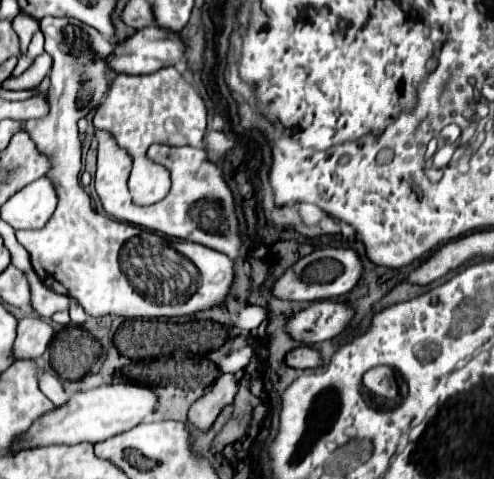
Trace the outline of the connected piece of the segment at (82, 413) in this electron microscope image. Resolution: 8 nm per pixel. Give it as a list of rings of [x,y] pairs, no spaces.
[[[119,381],[111,385],[101,385],[89,391],[79,391],[75,393],[67,405],[55,407],[55,411],[43,415],[43,419],[35,421],[31,427],[25,443],[17,445],[17,449],[25,445],[53,445],[53,443],[65,443],[65,445],[75,445],[81,441],[97,443],[105,441],[109,437],[115,437],[119,433],[125,433],[133,429],[135,425],[143,423],[147,417],[153,415],[155,407],[159,403],[159,397],[155,391],[147,385],[139,385],[135,381]]]

